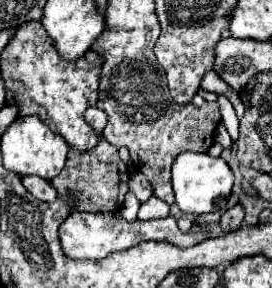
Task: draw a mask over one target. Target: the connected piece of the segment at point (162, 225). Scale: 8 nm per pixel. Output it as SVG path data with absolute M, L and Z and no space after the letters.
M73 212L61 224L59 238L61 238L63 252L69 258L99 260L99 258L105 258L111 252L127 250L127 248L131 248L131 246L135 246L135 244L139 244L143 240L175 240L175 246L181 246L181 248L195 246L201 240L209 238L209 232L207 230L201 230L201 232L187 232L187 234L183 234L177 228L177 218L175 216L165 216L165 218L147 220L147 222L143 222L143 220L127 222L119 212L93 212L93 214Z

